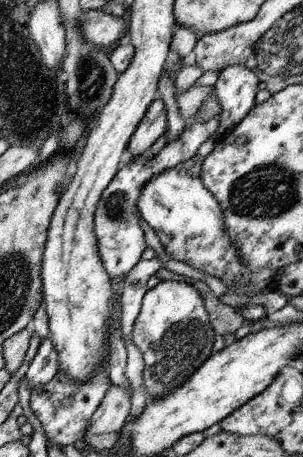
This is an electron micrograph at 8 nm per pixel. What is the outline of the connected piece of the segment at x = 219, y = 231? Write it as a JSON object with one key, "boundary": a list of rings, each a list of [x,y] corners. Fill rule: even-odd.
{"boundary":[[[194,156],[185,160],[175,167],[163,170],[160,174],[153,176],[149,183],[144,184],[144,188],[139,194],[140,216],[155,230],[161,239],[165,252],[171,254],[173,259],[183,261],[190,266],[220,278],[224,284],[239,295],[246,294],[253,296],[260,291],[276,290],[276,282],[273,276],[276,271],[271,268],[261,268],[256,272],[245,267],[238,258],[237,248],[227,237],[225,232],[223,211],[217,203],[216,197],[204,186],[201,179],[202,159]]]}

